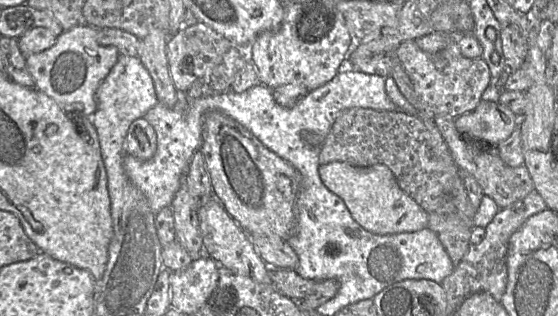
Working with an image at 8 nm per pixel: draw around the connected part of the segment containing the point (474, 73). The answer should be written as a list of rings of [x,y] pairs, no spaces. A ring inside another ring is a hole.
[[[457,38],[441,51],[429,53],[421,50],[415,40],[403,41],[396,56],[407,73],[419,98],[432,115],[456,118],[474,110],[490,84],[490,70],[482,58],[470,59],[461,54]]]

